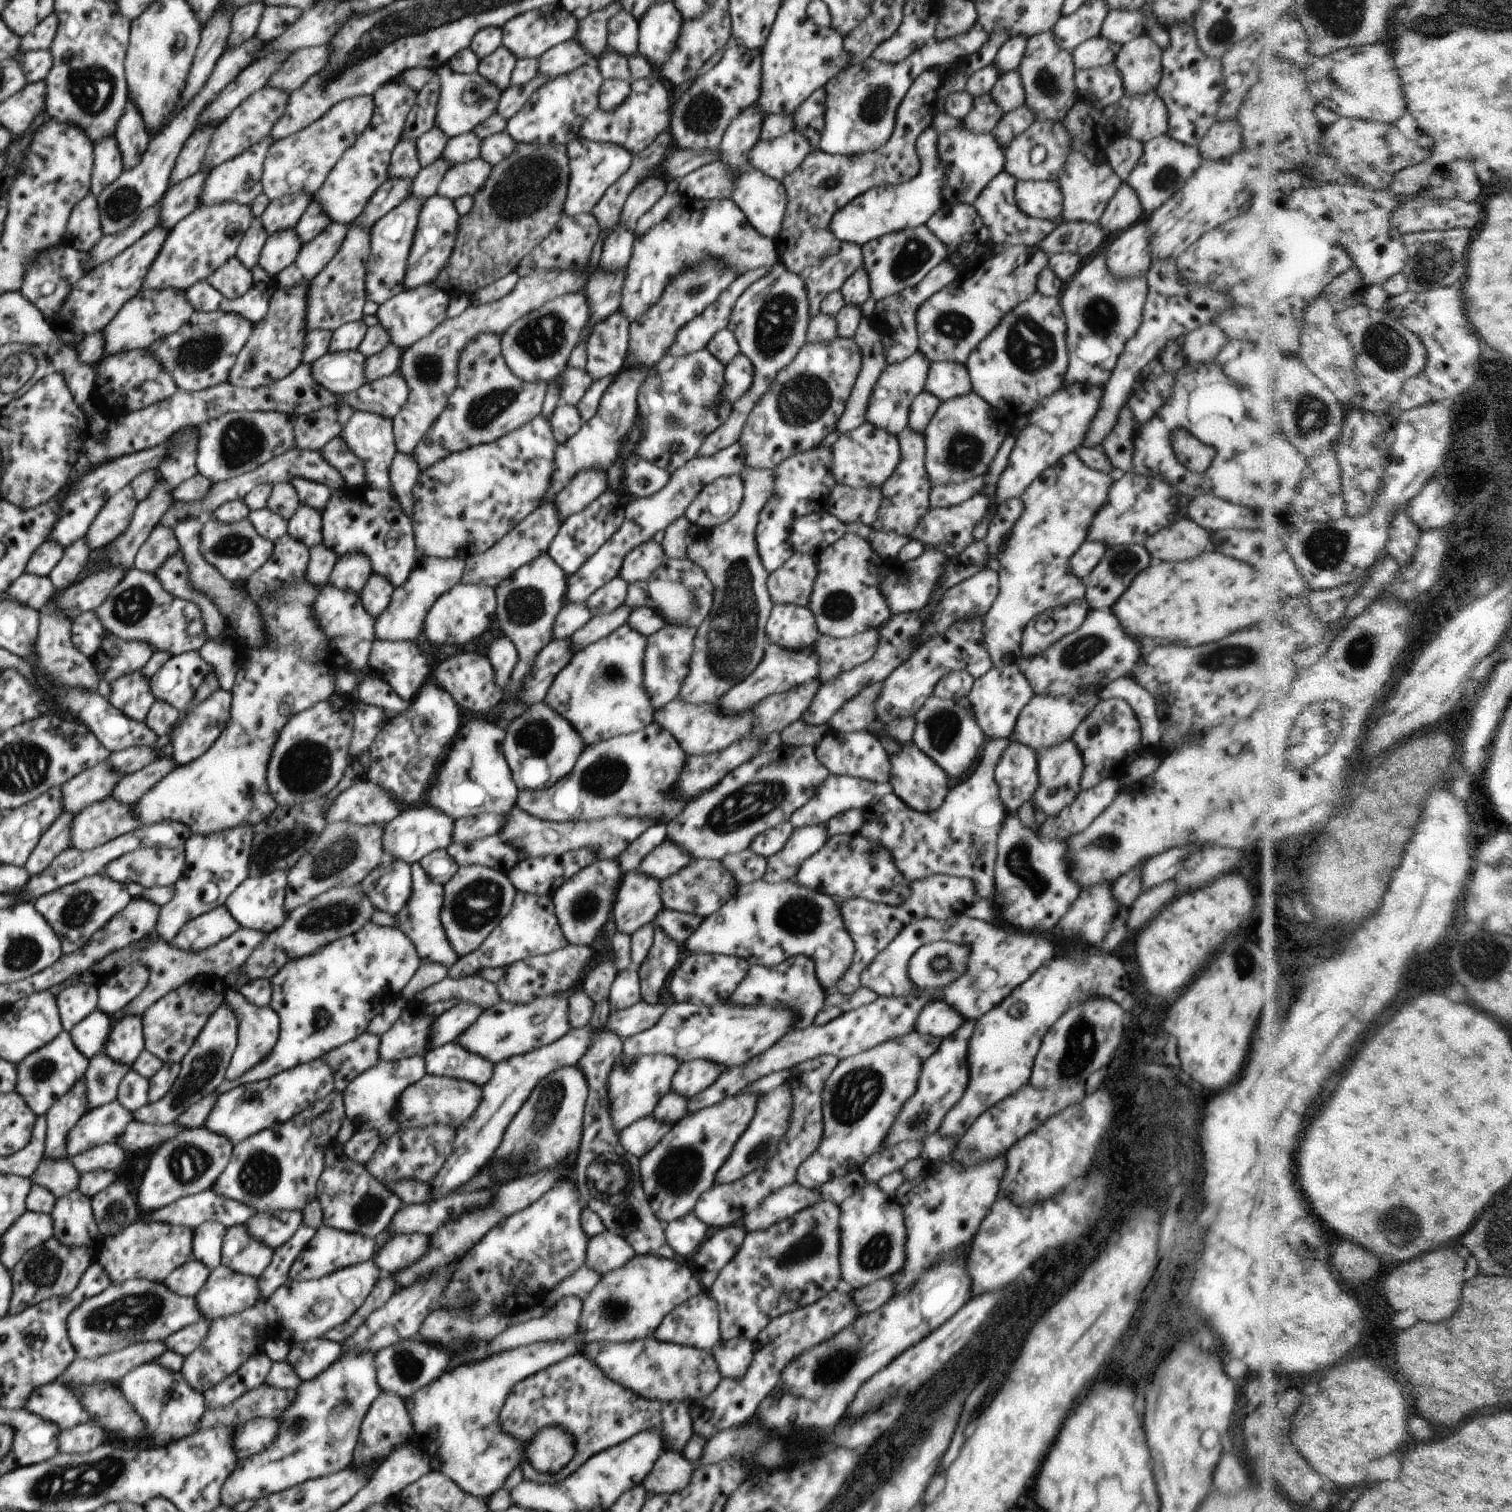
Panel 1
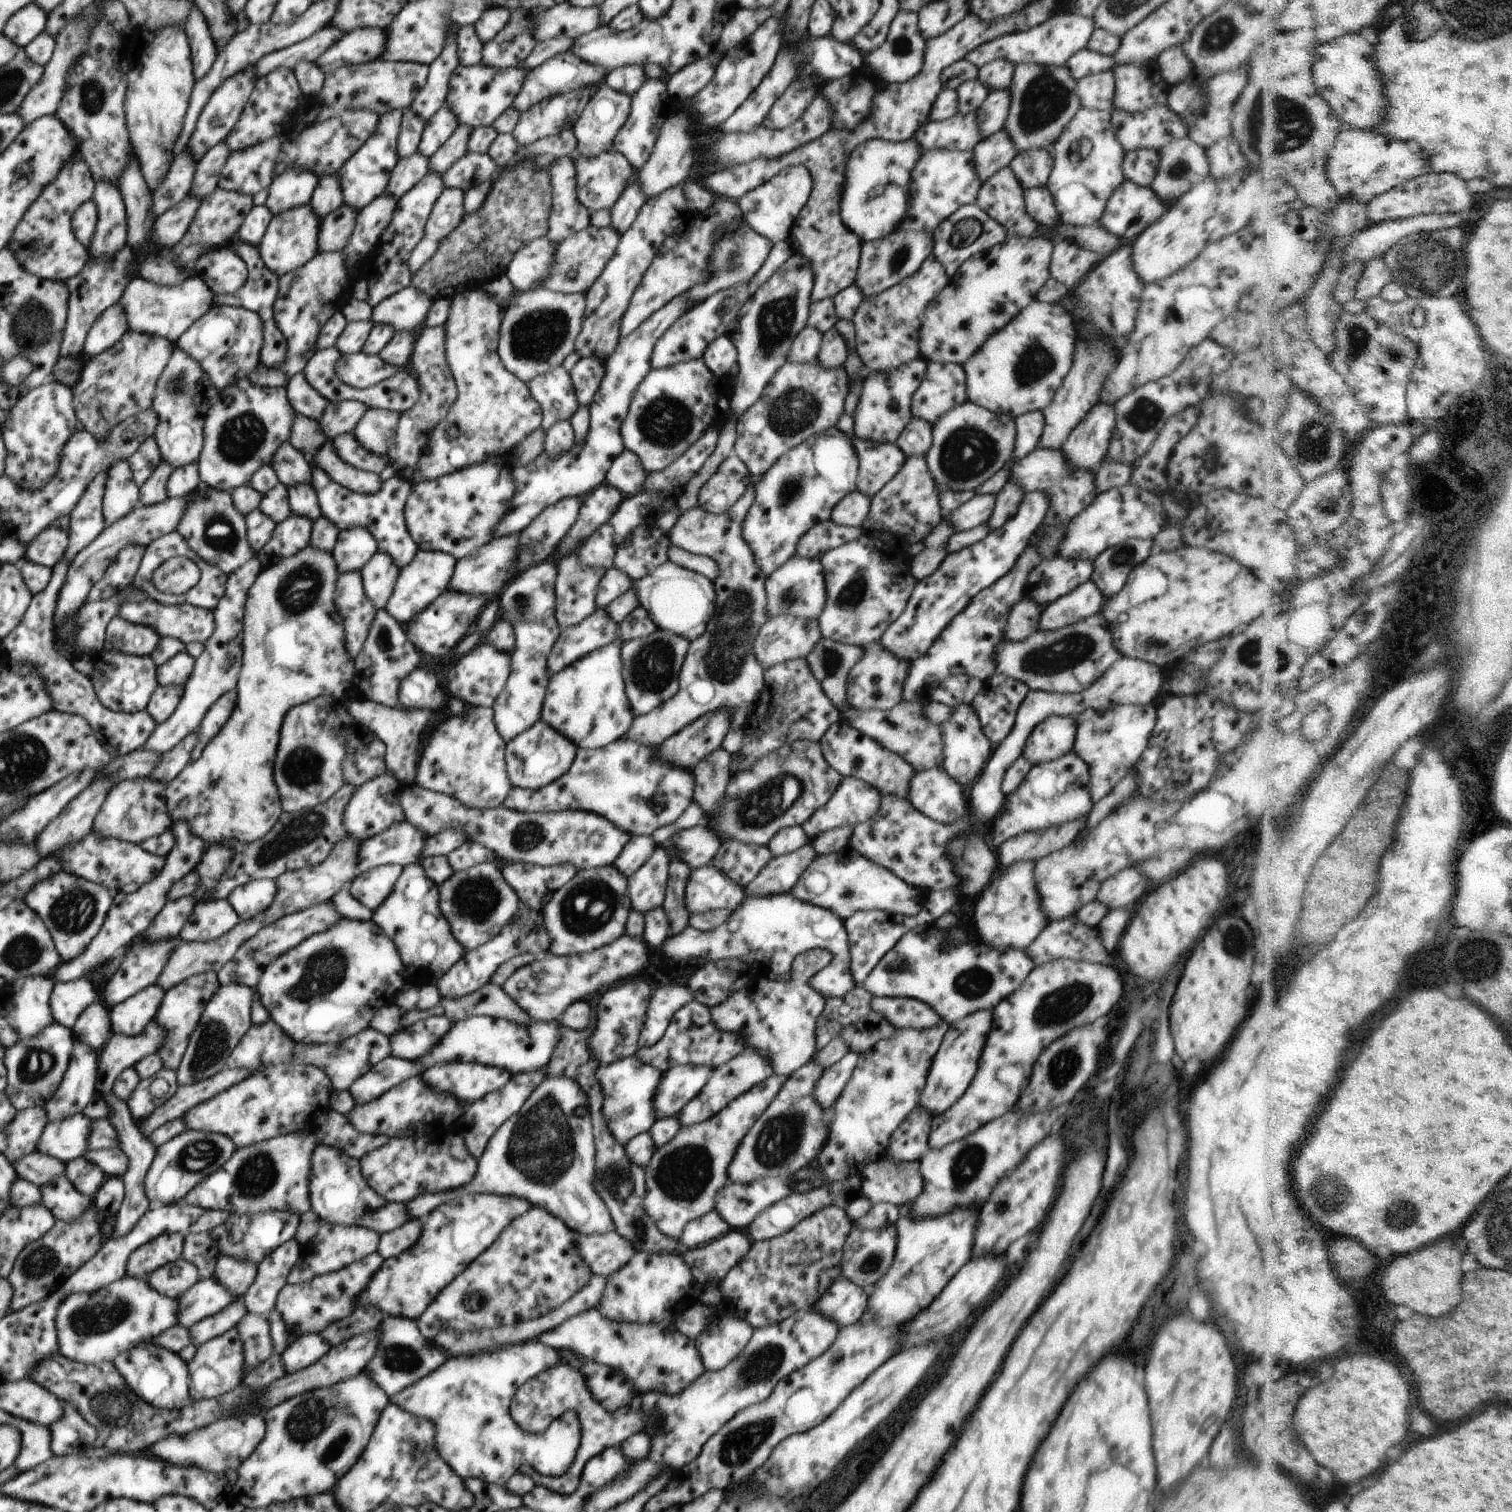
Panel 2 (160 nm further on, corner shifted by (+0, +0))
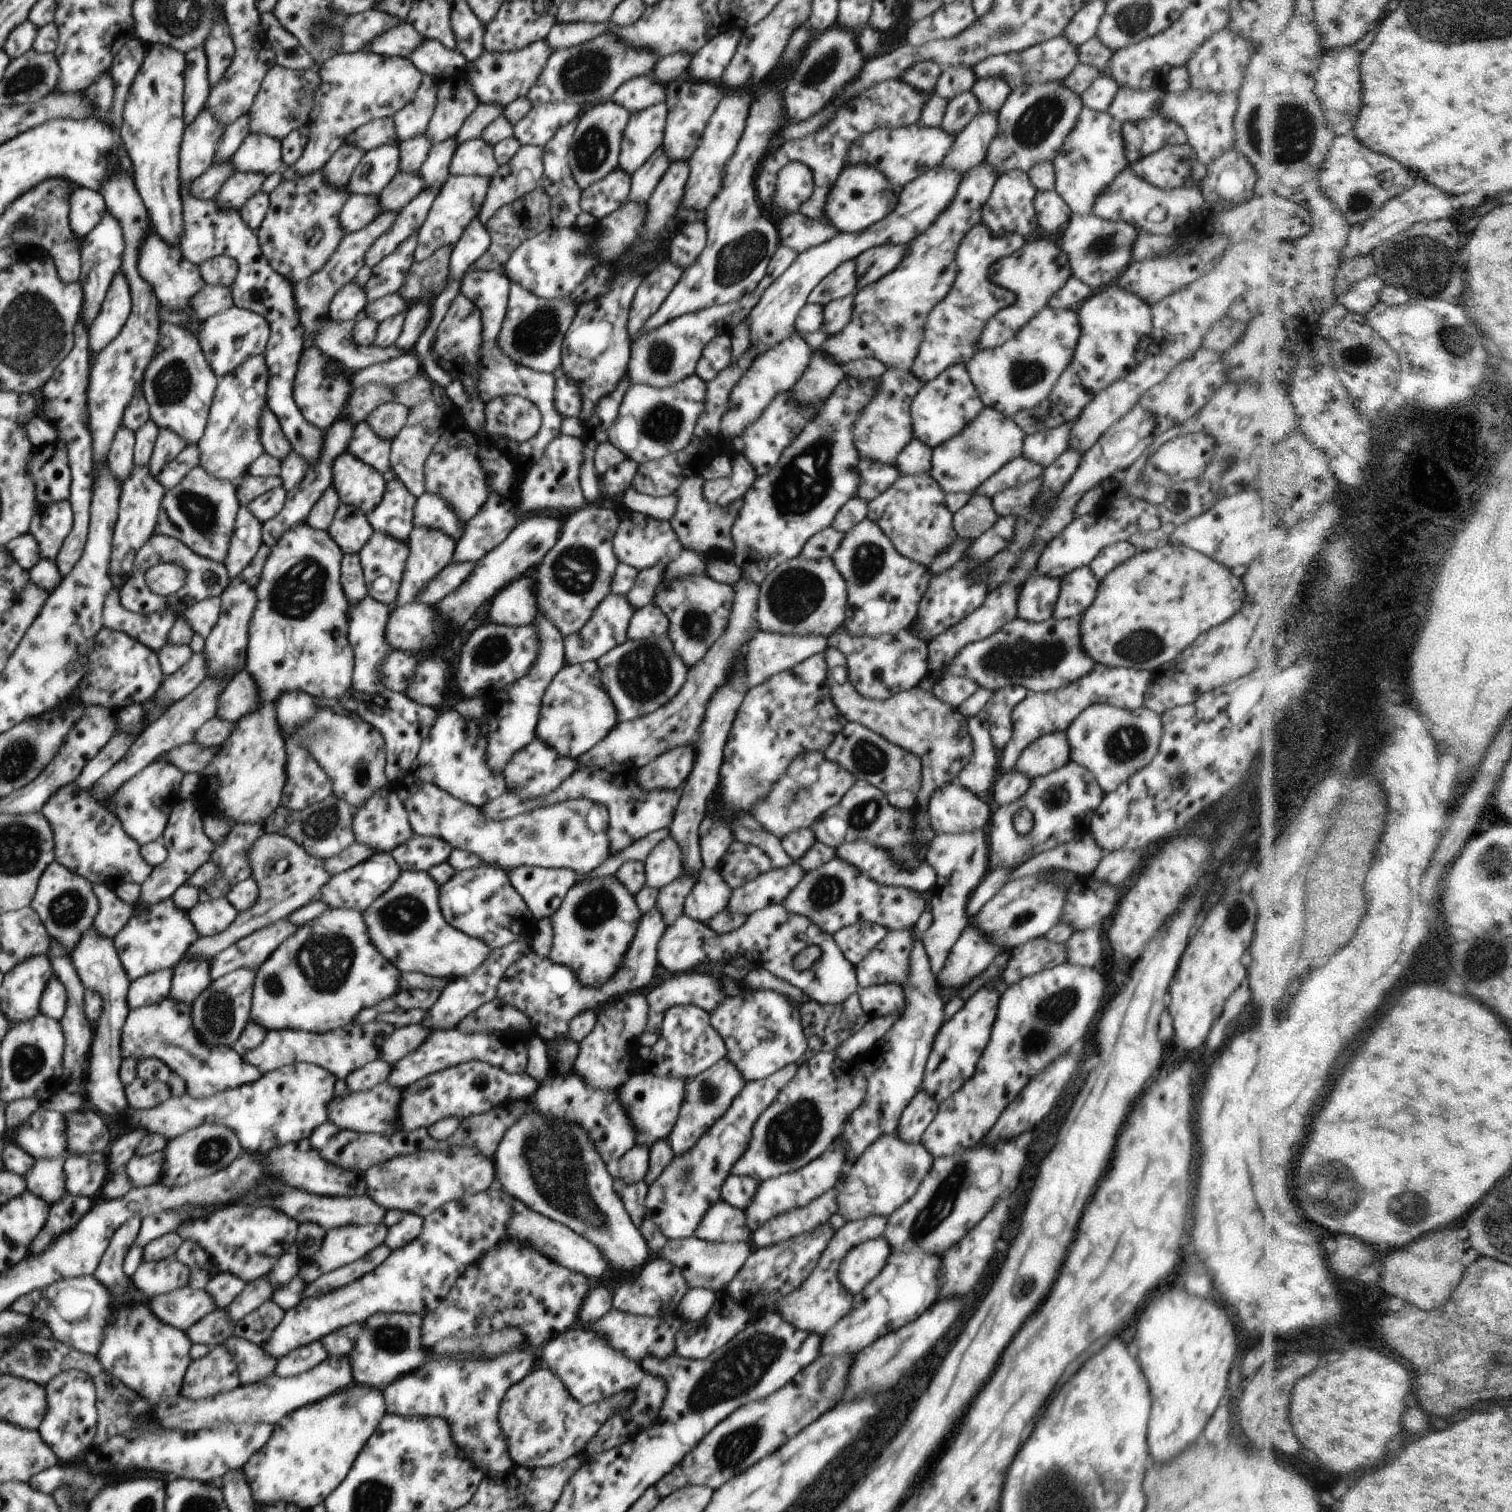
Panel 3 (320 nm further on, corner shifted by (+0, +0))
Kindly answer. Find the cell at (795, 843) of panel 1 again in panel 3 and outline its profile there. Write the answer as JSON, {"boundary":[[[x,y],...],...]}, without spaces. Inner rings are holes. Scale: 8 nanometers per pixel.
{"boundary":[[[797,862],[783,869],[771,869],[734,889],[725,910],[748,917],[767,906],[780,905],[786,895],[800,882],[804,873]]]}

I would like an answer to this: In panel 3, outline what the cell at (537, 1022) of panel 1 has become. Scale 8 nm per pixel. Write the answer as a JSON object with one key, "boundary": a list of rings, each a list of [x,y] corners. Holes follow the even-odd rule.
{"boundary":[[[457,1028],[450,1030],[436,1030],[430,1033],[423,1044],[420,1044],[414,1052],[410,1052],[406,1058],[396,1062],[392,1066],[392,1072],[388,1076],[387,1084],[396,1088],[406,1089],[408,1086],[418,1082],[430,1074],[438,1073],[447,1067],[457,1066],[464,1062],[478,1060],[491,1066],[504,1070],[507,1074],[520,1074],[525,1072],[528,1066],[528,1050],[526,1050],[525,1037],[514,1039],[506,1032],[492,1030],[484,1034],[471,1034],[461,1032]]]}

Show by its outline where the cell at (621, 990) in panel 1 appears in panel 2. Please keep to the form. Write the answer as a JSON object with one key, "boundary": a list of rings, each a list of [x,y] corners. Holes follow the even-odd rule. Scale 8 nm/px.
{"boundary":[[[626,982],[616,985],[615,988],[605,990],[597,1000],[595,1013],[597,1016],[592,1034],[589,1036],[587,1045],[591,1057],[596,1058],[598,1066],[614,1064],[622,1058],[634,1057],[640,1048],[638,1042],[640,1030],[644,1026],[644,1018],[649,1005],[652,990],[644,982]]]}

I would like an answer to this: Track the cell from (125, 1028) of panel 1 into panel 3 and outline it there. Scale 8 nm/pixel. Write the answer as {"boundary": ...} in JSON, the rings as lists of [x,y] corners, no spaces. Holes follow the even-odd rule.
{"boundary":[[[174,968],[158,970],[146,974],[144,978],[138,978],[136,982],[131,982],[126,998],[128,1010],[164,1002],[170,995],[173,970]]]}

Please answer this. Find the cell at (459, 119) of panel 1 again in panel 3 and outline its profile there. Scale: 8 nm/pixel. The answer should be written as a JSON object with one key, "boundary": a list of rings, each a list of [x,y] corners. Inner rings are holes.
{"boundary":[[[546,39],[538,40],[526,48],[514,52],[486,52],[474,62],[467,62],[463,75],[466,76],[478,104],[498,104],[506,108],[508,104],[518,98],[526,97],[534,80],[546,66],[553,50],[546,44]]]}

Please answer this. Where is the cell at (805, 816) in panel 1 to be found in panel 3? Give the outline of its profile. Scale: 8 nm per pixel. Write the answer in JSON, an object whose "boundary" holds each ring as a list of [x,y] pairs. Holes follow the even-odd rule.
{"boundary":[[[857,780],[842,800],[821,814],[810,827],[818,841],[837,849],[845,842],[862,839],[888,853],[892,861],[900,867],[915,869],[927,854],[930,841],[919,845],[917,841],[917,822],[912,811],[900,812],[893,807],[887,796],[873,784]]]}

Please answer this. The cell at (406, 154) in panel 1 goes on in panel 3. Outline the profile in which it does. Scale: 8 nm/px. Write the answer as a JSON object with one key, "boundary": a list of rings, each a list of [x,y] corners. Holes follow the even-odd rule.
{"boundary":[[[423,76],[412,102],[393,117],[398,144],[425,134],[437,104],[436,78]]]}

